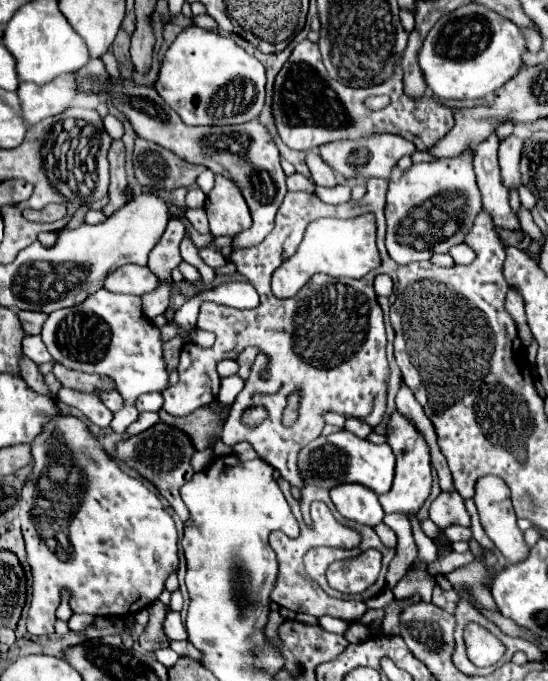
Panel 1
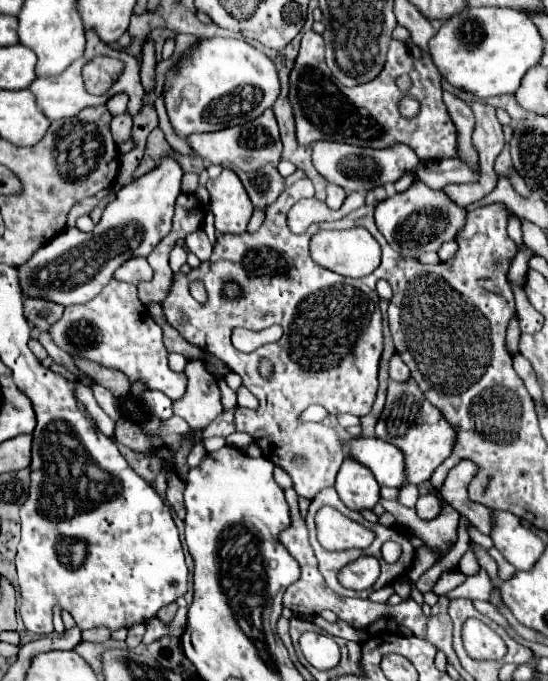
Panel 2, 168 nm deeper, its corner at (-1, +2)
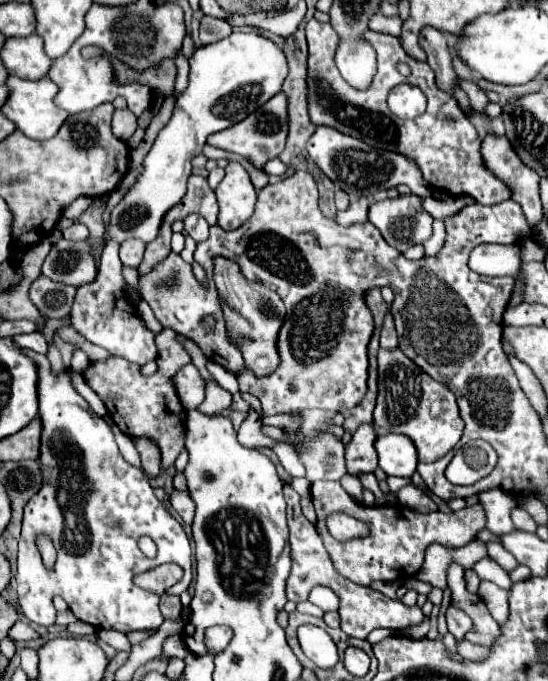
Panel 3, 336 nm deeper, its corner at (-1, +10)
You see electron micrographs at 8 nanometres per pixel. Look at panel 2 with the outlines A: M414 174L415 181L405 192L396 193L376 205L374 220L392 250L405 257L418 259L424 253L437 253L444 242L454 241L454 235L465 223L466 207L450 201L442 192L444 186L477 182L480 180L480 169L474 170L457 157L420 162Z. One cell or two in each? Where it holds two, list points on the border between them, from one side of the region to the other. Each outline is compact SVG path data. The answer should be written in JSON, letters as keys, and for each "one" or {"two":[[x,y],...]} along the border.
{"A":{"two":[[415,178],[419,178],[432,189],[441,190]]}}

